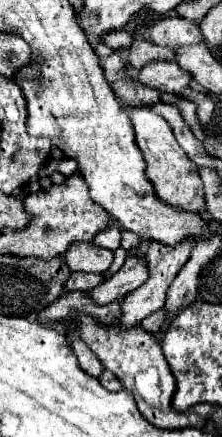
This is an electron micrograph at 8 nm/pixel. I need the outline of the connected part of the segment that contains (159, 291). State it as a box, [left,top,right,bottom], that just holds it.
[115,241,195,327]

